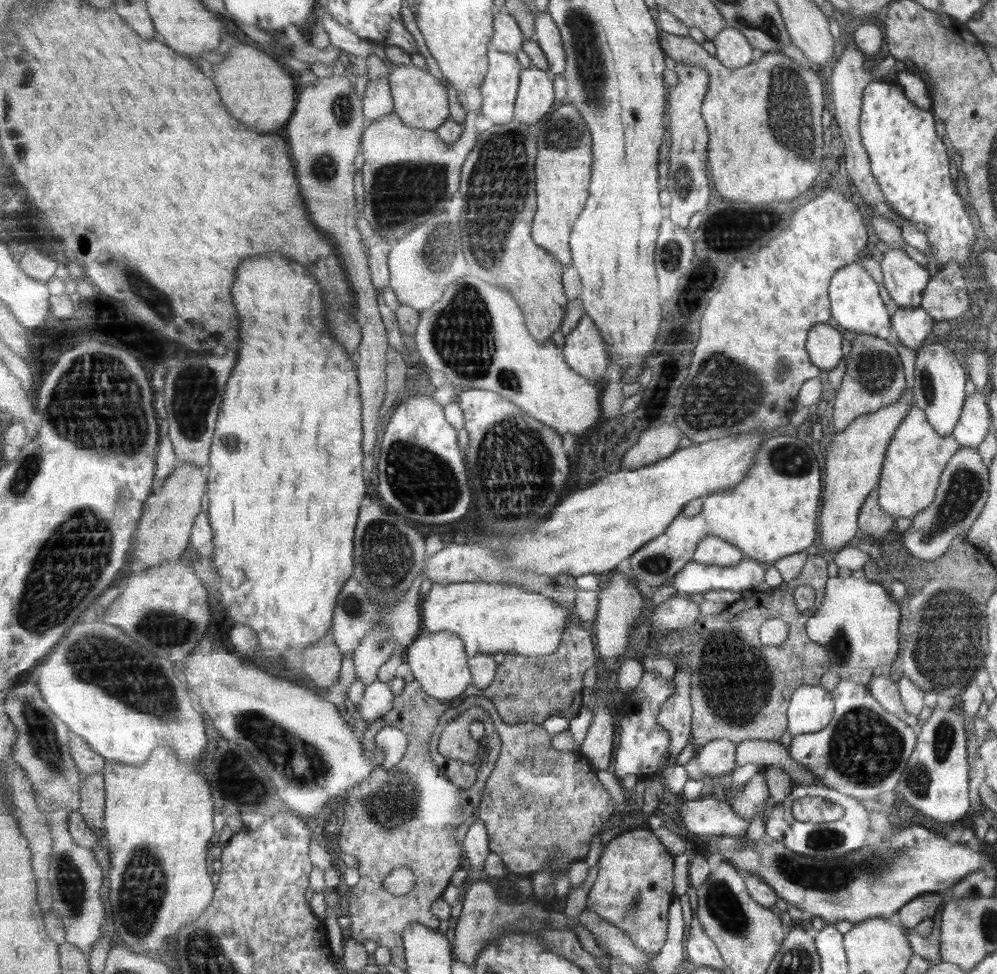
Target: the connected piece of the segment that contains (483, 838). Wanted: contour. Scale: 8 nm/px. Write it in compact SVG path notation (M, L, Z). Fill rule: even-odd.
M477 818L468 828L463 840L464 854L469 860L472 872L485 869L487 858L491 855L489 835L486 824Z

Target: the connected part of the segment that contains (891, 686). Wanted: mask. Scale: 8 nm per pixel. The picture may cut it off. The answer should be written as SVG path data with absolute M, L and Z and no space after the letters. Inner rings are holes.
M885 673L870 677L866 688L869 694L889 713L901 719L901 722L913 729L922 722L916 716L907 714L898 695L898 686Z

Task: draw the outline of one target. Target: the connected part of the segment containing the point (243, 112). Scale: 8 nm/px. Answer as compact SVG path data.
M247 44L235 46L225 62L213 66L213 74L213 80L217 80L217 88L221 88L221 98L225 104L229 104L233 116L237 116L255 132L277 132L294 115L294 78L269 54Z

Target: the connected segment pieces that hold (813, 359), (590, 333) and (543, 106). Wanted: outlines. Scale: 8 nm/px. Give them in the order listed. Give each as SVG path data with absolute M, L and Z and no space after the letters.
M818 322L807 331L805 350L809 362L821 371L834 371L842 359L841 335L826 322Z
M589 315L565 336L564 355L573 372L590 382L601 380L611 364L608 346Z
M532 65L522 69L516 102L517 122L537 124L545 114L551 112L555 100L556 89L550 72Z

